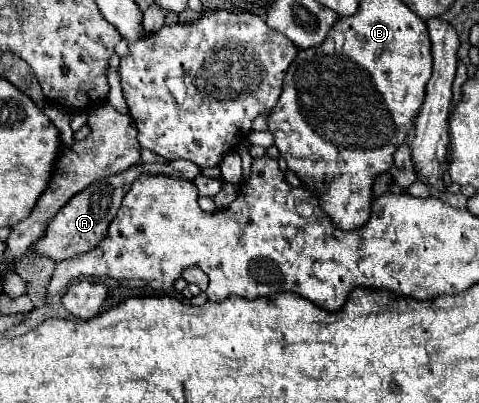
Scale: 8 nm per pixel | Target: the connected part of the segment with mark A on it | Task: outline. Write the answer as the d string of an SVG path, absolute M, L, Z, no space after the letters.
M167 161L167 163L151 163L151 165L135 165L129 167L127 171L109 175L107 179L99 179L95 181L91 187L87 187L87 191L81 191L79 195L75 195L75 199L71 199L63 211L59 211L59 215L55 215L55 219L49 223L43 239L35 241L33 249L37 255L43 257L51 257L55 261L91 251L93 247L99 245L99 241L105 237L107 227L111 223L111 219L115 217L117 209L121 207L121 201L125 197L125 193L129 191L131 183L141 177L141 175L171 175L171 177L181 177L181 179L195 179L199 175L199 167L191 161Z

